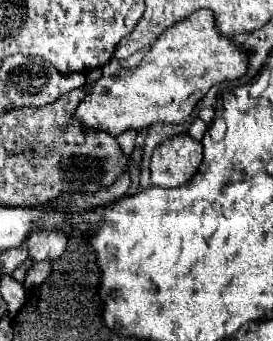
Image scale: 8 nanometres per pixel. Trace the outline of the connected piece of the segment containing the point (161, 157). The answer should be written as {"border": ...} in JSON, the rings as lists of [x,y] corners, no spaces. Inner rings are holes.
{"border":[[[188,133],[174,135],[152,153],[150,179],[158,187],[178,187],[194,177],[202,163],[204,147]]]}

